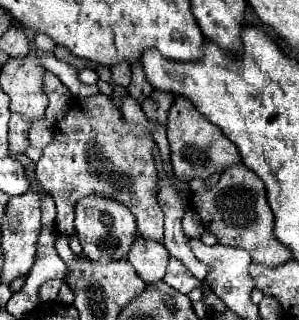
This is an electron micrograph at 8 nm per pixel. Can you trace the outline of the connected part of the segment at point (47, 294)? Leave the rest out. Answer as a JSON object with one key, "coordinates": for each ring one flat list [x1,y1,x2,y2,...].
{"coordinates":[[53,279,53,281,45,283,45,285,39,289,39,297,41,297,43,301,53,301,53,299,57,297,57,291,59,291,61,285,63,285,61,279]]}

